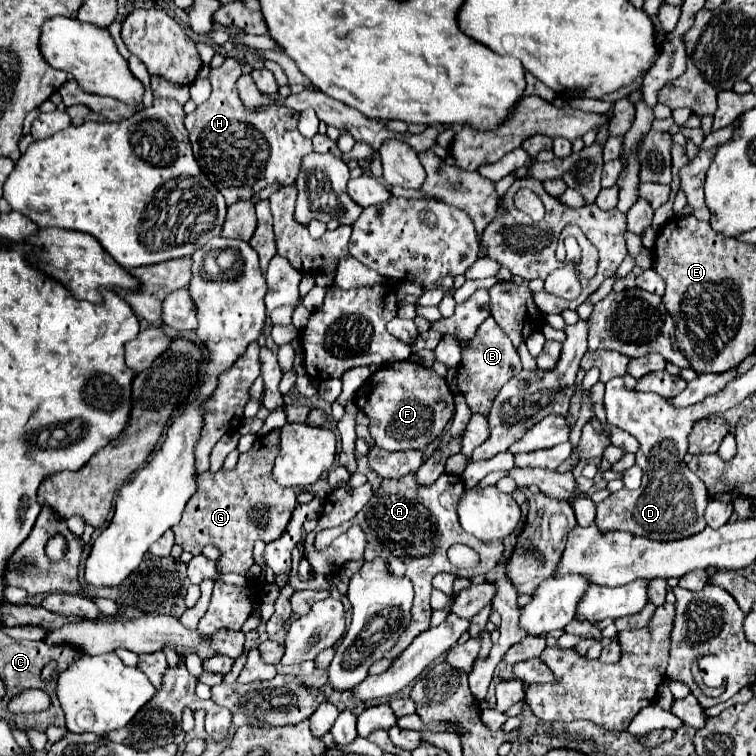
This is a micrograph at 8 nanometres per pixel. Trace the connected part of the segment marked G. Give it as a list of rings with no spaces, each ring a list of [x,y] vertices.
[[[270,432],[266,436],[260,436],[254,442],[254,448],[240,454],[240,460],[236,464],[234,470],[218,470],[218,472],[204,472],[197,475],[196,494],[188,500],[182,520],[172,528],[176,534],[176,544],[180,544],[186,552],[190,554],[200,554],[204,546],[212,544],[216,548],[220,548],[222,558],[218,560],[218,570],[222,574],[228,572],[236,572],[236,574],[246,574],[252,566],[252,546],[256,540],[264,540],[264,542],[272,542],[276,538],[280,538],[280,534],[284,532],[292,510],[296,506],[296,496],[298,490],[296,488],[282,488],[272,480],[272,462],[278,454],[278,440],[280,440],[280,432]]]

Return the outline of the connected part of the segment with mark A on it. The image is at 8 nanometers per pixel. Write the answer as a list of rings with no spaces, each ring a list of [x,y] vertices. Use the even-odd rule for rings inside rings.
[[[408,474],[398,480],[382,480],[380,488],[370,498],[368,506],[364,506],[356,518],[342,524],[338,532],[348,530],[352,524],[358,524],[368,538],[368,546],[364,552],[366,560],[382,558],[394,576],[406,576],[414,584],[414,604],[412,604],[412,620],[410,626],[400,634],[396,646],[385,654],[385,658],[396,659],[420,632],[430,628],[430,592],[432,578],[438,572],[458,572],[446,558],[446,552],[452,544],[466,544],[478,552],[482,566],[478,570],[466,570],[466,574],[486,574],[492,570],[504,554],[502,542],[480,542],[462,530],[456,514],[458,500],[464,492],[464,482],[460,476],[442,474],[432,486],[420,486],[416,482],[416,474]]]

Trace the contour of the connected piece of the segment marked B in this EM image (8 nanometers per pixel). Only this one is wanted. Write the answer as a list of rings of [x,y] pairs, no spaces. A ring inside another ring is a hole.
[[[490,316],[490,318],[486,318],[484,324],[480,324],[476,338],[468,346],[462,348],[462,362],[460,362],[460,370],[458,370],[458,386],[460,386],[462,394],[466,396],[470,410],[488,418],[488,410],[492,408],[496,394],[520,370],[522,370],[522,362],[520,362],[520,356],[516,354],[516,348],[512,346],[512,342],[504,334],[504,330],[500,330],[500,326],[496,326],[494,318]]]

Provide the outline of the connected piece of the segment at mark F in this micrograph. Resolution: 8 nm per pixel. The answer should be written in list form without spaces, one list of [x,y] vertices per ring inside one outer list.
[[[394,362],[392,366],[380,368],[376,382],[372,378],[356,394],[358,408],[370,416],[370,434],[378,448],[388,452],[398,450],[424,450],[434,442],[446,428],[454,414],[454,398],[450,388],[446,390],[446,380],[434,370],[416,366],[412,362]]]

